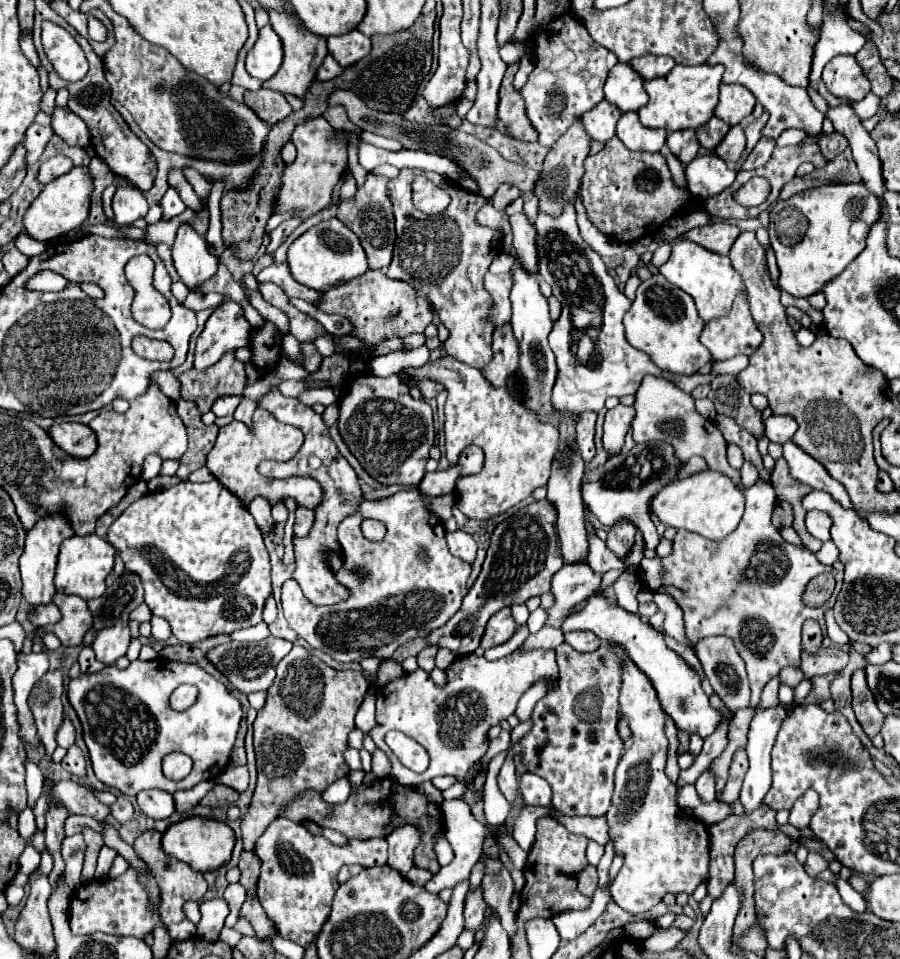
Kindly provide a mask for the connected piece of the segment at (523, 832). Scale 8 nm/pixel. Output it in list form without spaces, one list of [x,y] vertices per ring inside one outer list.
[[[529,806],[525,808],[517,822],[515,822],[515,832],[513,832],[513,838],[517,840],[517,844],[529,852],[531,846],[533,846],[533,838],[535,838],[535,820],[541,818],[541,816],[549,816],[549,810],[547,808],[541,808],[541,806]]]

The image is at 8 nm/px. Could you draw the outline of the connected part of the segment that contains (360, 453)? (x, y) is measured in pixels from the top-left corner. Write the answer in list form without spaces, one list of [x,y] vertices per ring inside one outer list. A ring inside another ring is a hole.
[[[355,376],[349,384],[345,384],[343,406],[339,414],[339,432],[353,452],[353,456],[361,462],[361,466],[381,484],[401,484],[413,486],[419,484],[425,476],[425,462],[429,460],[429,450],[435,444],[433,432],[433,414],[431,406],[421,398],[413,400],[409,396],[409,384],[401,382],[399,376],[375,378],[375,376]]]

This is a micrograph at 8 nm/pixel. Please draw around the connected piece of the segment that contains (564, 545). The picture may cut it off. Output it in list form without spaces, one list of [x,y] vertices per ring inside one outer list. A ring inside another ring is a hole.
[[[573,442],[567,450],[563,450],[561,454],[555,456],[553,466],[551,466],[551,478],[547,482],[547,500],[557,510],[557,534],[561,540],[561,554],[563,554],[565,564],[585,562],[587,554],[589,554],[587,528],[585,528],[585,508],[583,508],[581,492],[579,492],[583,470],[585,470],[585,460],[581,458],[581,454]]]

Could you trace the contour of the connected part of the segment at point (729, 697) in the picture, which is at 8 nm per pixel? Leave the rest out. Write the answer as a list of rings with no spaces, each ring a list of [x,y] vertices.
[[[727,636],[705,638],[697,642],[695,652],[711,682],[711,688],[723,700],[723,704],[731,712],[737,712],[739,708],[747,708],[749,684],[747,684],[745,662],[739,656],[731,638]]]

